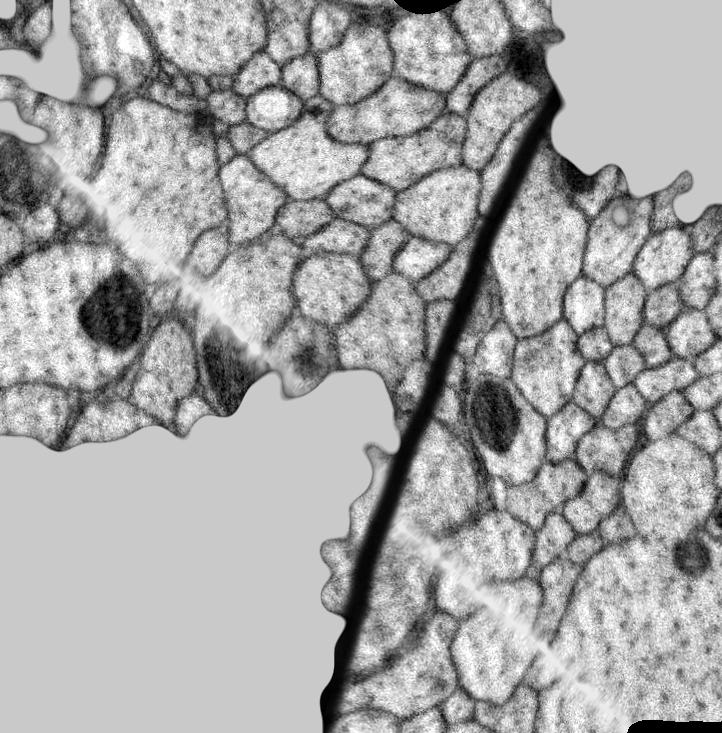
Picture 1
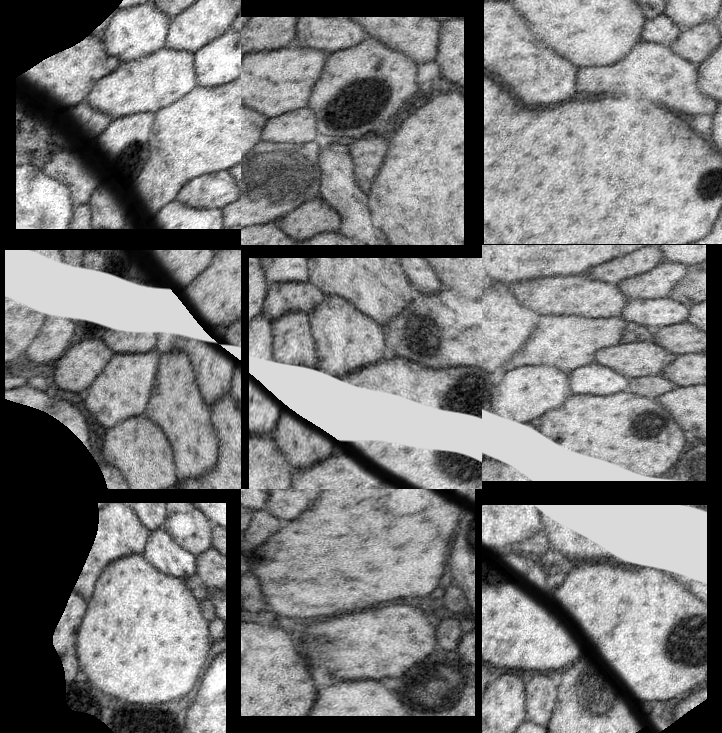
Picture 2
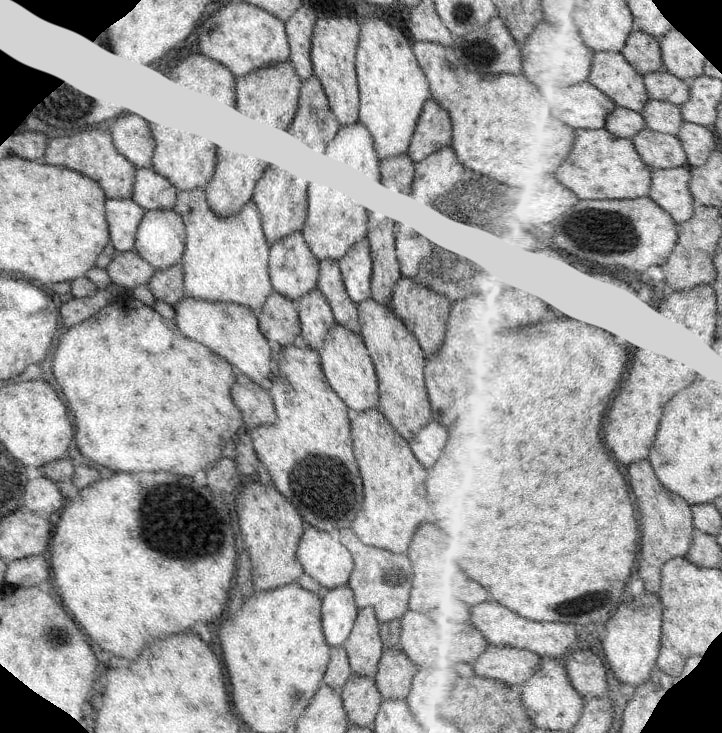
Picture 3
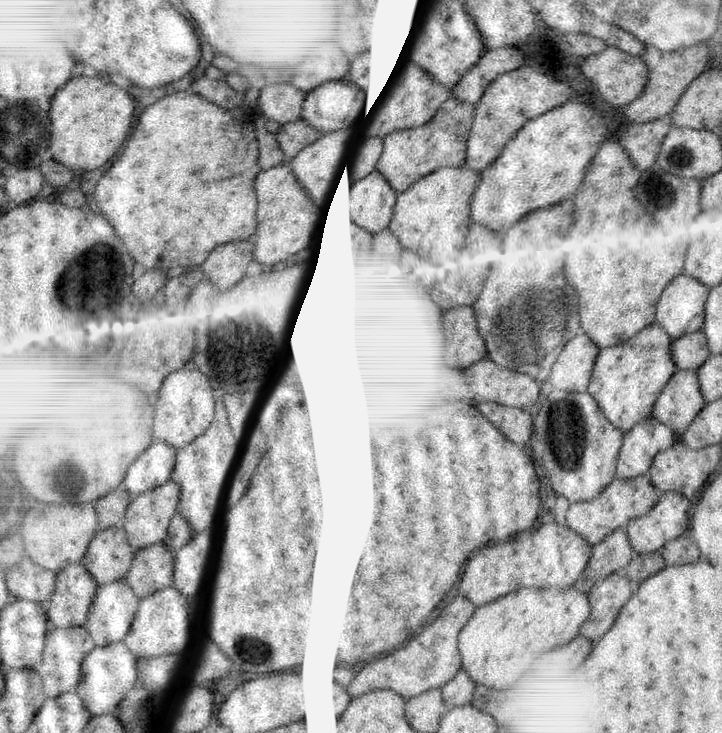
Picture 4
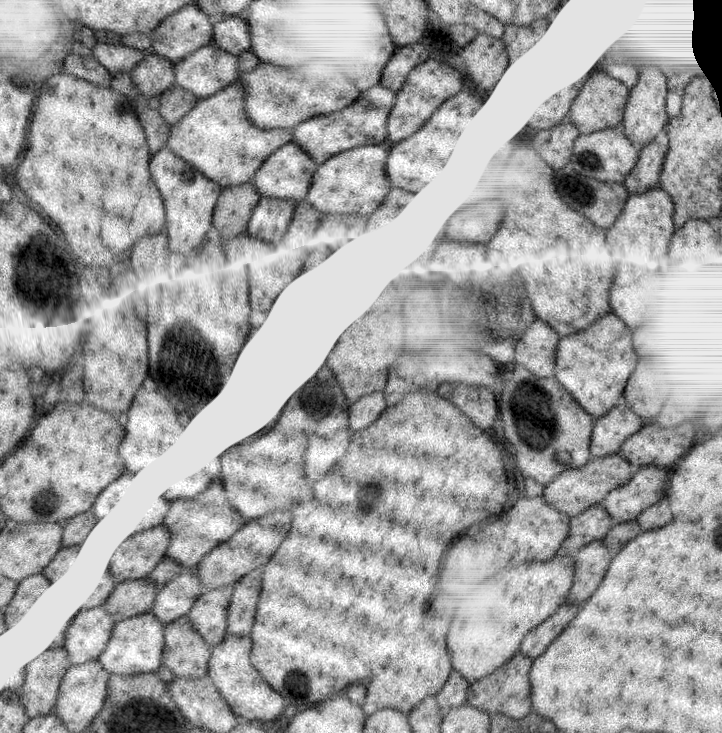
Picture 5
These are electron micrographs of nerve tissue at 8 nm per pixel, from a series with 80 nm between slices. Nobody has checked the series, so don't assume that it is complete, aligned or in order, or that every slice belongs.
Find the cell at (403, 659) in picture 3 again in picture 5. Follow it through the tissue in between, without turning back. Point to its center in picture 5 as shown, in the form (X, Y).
(133, 598)

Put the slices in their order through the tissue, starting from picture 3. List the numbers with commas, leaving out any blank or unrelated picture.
3, 1, 4, 2, 5

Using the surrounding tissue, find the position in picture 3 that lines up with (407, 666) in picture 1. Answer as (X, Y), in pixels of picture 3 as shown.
(645, 518)

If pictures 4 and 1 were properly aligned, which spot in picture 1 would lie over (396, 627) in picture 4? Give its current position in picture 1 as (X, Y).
(372, 642)

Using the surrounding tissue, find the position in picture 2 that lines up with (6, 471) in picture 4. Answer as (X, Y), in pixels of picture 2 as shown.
(679, 469)

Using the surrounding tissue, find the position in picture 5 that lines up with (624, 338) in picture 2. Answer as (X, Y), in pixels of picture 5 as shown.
(171, 554)

